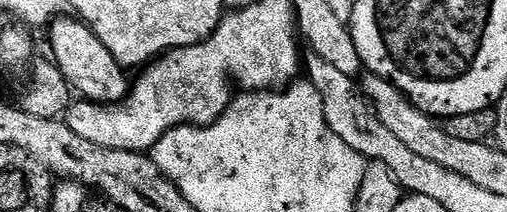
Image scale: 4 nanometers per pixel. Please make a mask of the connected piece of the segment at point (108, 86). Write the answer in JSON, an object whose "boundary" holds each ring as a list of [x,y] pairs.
{"boundary":[[[61,17],[54,20],[49,31],[49,49],[51,51],[50,56],[52,62],[56,65],[60,75],[65,79],[66,86],[73,92],[73,90],[80,95],[80,98],[87,100],[88,102],[95,102],[102,105],[111,105],[115,102],[120,102],[128,92],[129,81],[125,79],[124,70],[118,65],[110,55],[106,55],[104,48],[93,36],[93,32],[85,26],[80,20],[68,17],[69,19],[63,19],[67,17]]]}

